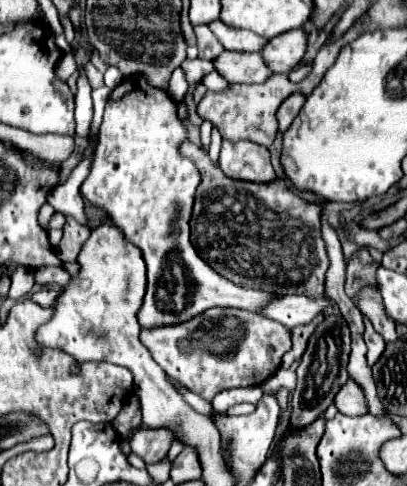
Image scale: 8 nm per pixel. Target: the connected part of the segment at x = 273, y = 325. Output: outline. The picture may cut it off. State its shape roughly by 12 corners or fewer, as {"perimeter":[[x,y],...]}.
{"perimeter":[[224,307],[142,329],[166,375],[208,401],[264,383],[290,329]]}

